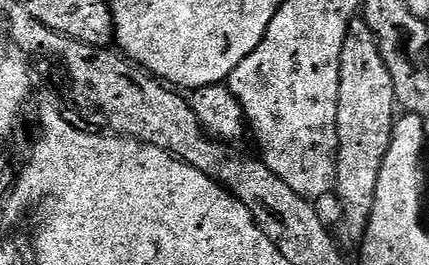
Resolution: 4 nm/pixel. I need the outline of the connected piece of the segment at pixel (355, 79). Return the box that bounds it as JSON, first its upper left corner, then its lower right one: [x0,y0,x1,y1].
[334,18,398,249]

